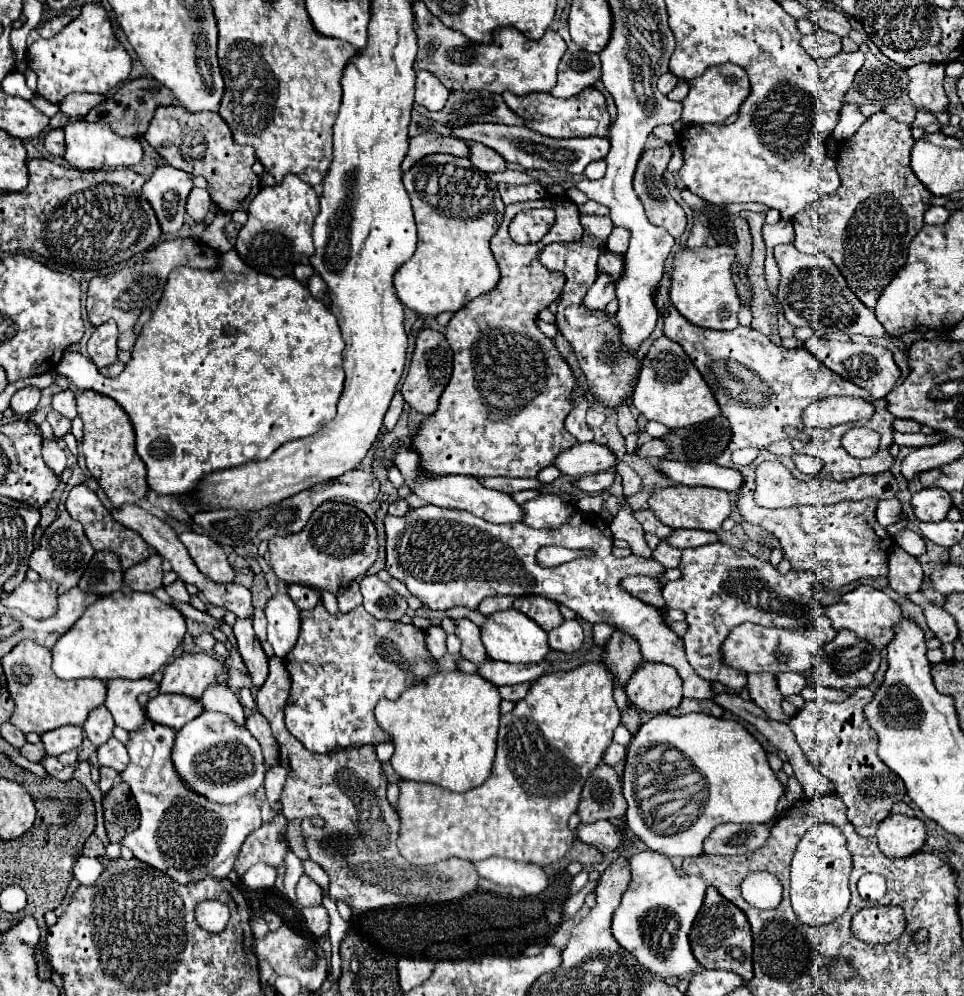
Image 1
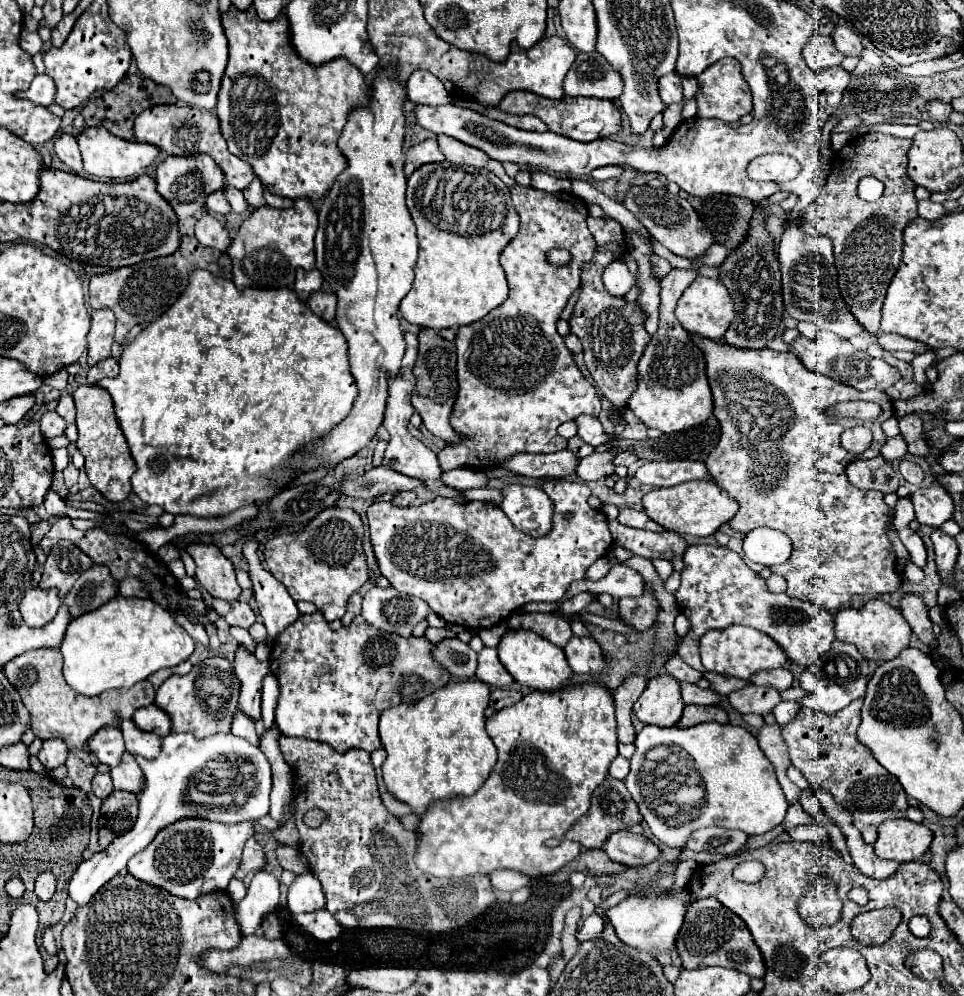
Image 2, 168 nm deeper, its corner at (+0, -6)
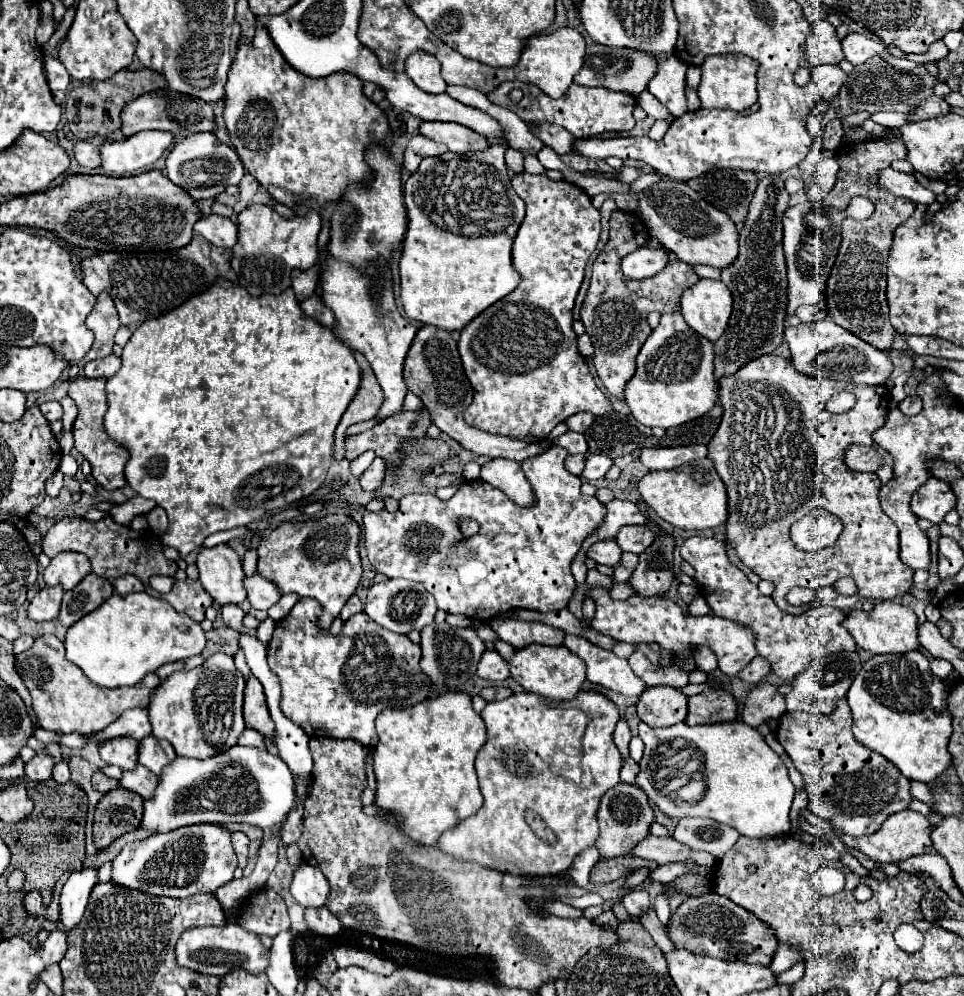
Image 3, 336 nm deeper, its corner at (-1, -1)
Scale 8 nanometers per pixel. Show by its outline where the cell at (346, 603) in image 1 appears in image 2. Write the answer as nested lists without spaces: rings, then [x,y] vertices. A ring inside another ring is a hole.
[[[352,594],[350,600],[348,600],[348,610],[346,610],[344,618],[342,618],[344,626],[348,626],[352,622],[352,618],[360,614],[360,604],[362,604],[362,596],[360,594]]]

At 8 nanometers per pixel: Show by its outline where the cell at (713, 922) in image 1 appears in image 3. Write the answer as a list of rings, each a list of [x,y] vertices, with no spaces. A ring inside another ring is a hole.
[[[711,891],[699,897],[689,897],[679,909],[671,915],[667,935],[677,949],[687,949],[697,955],[709,955],[723,961],[743,961],[743,963],[759,963],[769,965],[775,949],[777,937],[773,929],[769,929],[759,917],[753,917],[741,905],[733,905],[727,897]]]

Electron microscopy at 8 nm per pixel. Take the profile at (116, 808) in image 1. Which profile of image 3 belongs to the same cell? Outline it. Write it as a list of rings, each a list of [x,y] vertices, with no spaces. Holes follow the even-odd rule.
[[[123,787],[105,793],[97,803],[93,821],[93,843],[97,851],[109,847],[123,833],[137,829],[141,825],[141,817],[143,799],[137,793]]]

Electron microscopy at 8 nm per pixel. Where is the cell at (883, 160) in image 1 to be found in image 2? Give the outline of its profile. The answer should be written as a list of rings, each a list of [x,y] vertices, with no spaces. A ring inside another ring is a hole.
[[[868,132],[856,136],[842,150],[834,152],[832,168],[826,186],[816,202],[812,202],[800,216],[804,236],[824,234],[834,244],[834,260],[838,270],[838,286],[842,298],[858,322],[870,330],[880,330],[880,310],[900,262],[904,246],[904,228],[918,216],[918,202],[914,196],[916,184],[906,174],[906,154],[912,140],[896,138],[884,132]],[[864,176],[876,176],[884,184],[884,194],[876,202],[858,198],[858,182]]]

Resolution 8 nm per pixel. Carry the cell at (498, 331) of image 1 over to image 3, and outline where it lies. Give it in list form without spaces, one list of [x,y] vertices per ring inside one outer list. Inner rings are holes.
[[[517,173],[511,183],[515,193],[527,205],[527,215],[513,243],[513,267],[521,273],[521,283],[515,291],[493,303],[461,331],[459,355],[475,389],[475,399],[465,411],[465,421],[493,435],[543,439],[555,429],[557,423],[579,411],[589,411],[597,417],[613,411],[611,401],[597,387],[585,359],[577,349],[571,313],[585,275],[585,265],[601,235],[601,217],[589,195],[573,183],[551,181],[547,175],[529,173]]]

